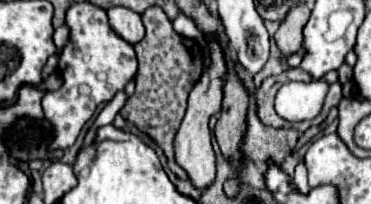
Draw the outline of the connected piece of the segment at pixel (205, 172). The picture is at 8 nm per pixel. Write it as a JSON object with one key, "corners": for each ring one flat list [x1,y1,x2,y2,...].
{"corners":[[215,35,207,37,207,49,209,49,211,65,201,75,201,79,195,83,193,91,189,93,187,113,183,117,183,123,181,123,177,139,175,139,175,159,189,173,189,179,197,187,207,187,215,179,215,153,213,153,213,147,211,147,209,119,215,113,221,111,221,105,223,105,223,83,225,83,225,75,227,75,225,55,223,55,223,49,221,49,221,45,219,45,219,41,217,41]]}

